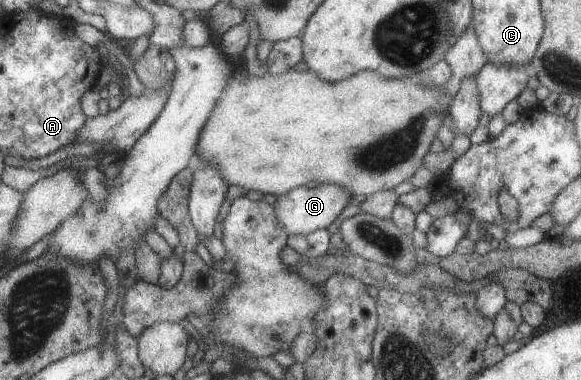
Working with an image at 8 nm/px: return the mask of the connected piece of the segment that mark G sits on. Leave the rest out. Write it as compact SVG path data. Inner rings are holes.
M332 184L305 185L290 190L290 193L278 195L276 203L272 206L276 208L276 218L288 236L308 235L329 227L347 207L350 197L341 187Z

